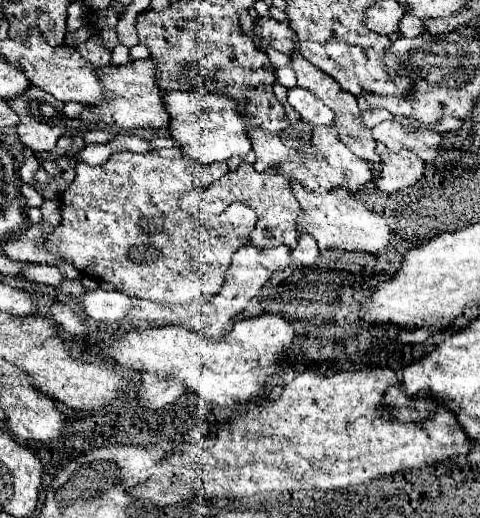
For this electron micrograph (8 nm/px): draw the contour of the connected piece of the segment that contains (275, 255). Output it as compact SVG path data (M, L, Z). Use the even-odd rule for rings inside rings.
M280 245L274 248L265 249L260 257L261 264L271 272L277 272L285 264L286 257L290 255L291 248Z

